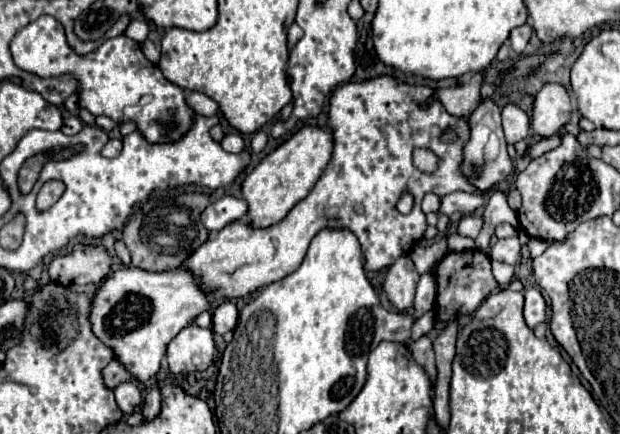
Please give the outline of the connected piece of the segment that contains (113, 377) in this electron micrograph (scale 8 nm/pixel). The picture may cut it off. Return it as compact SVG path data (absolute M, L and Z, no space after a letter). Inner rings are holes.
M110 362L104 370L102 370L102 378L104 378L104 386L114 390L120 382L130 380L130 374L126 374L126 370L122 370L122 366L118 366L118 362Z

